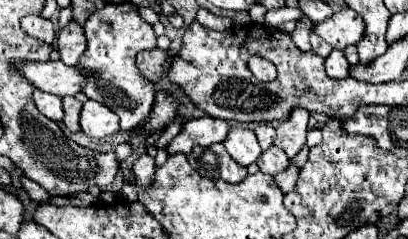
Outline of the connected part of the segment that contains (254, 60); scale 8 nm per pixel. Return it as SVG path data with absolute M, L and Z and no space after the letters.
M260 55L250 57L250 71L260 81L272 81L276 77L276 67L268 59L264 59Z

